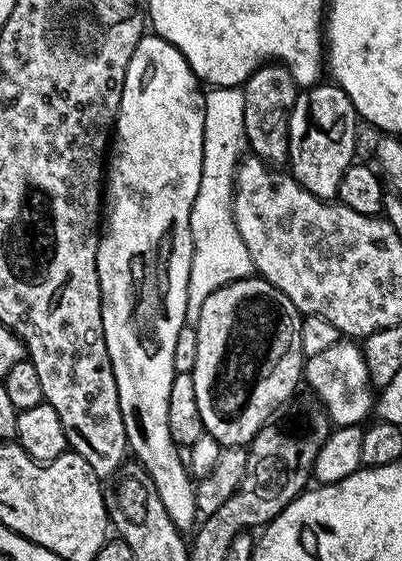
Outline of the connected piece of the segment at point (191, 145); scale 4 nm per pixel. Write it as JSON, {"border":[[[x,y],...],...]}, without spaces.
{"border":[[[144,35],[140,39],[137,51],[133,51],[133,59],[129,59],[129,71],[121,91],[121,107],[109,145],[109,160],[105,165],[105,224],[97,251],[101,323],[113,379],[117,379],[117,399],[121,403],[121,423],[125,423],[127,448],[153,479],[153,487],[157,495],[161,495],[169,519],[173,519],[181,531],[196,528],[200,511],[195,506],[196,482],[185,464],[180,446],[175,444],[173,435],[169,435],[169,391],[173,391],[176,375],[174,351],[177,335],[187,320],[187,288],[193,255],[191,212],[193,199],[197,199],[197,187],[201,187],[205,131],[203,94],[199,78],[177,47],[154,35]]]}

